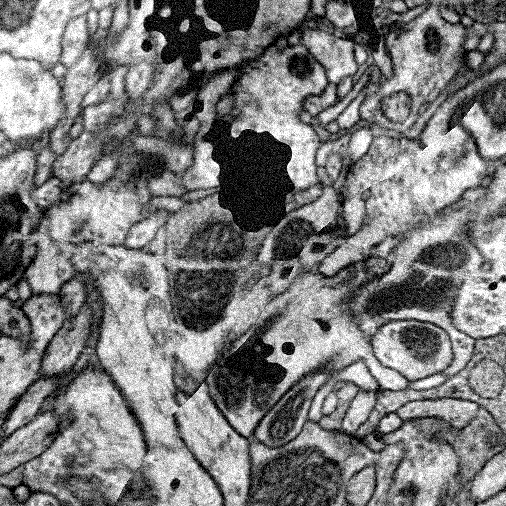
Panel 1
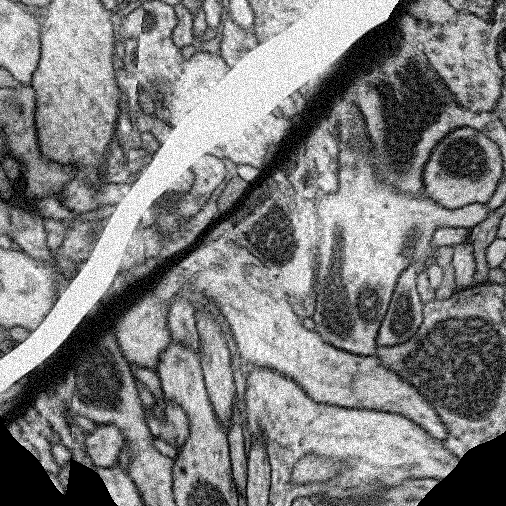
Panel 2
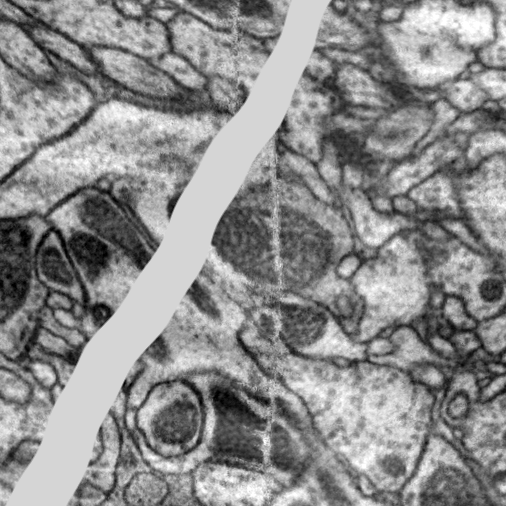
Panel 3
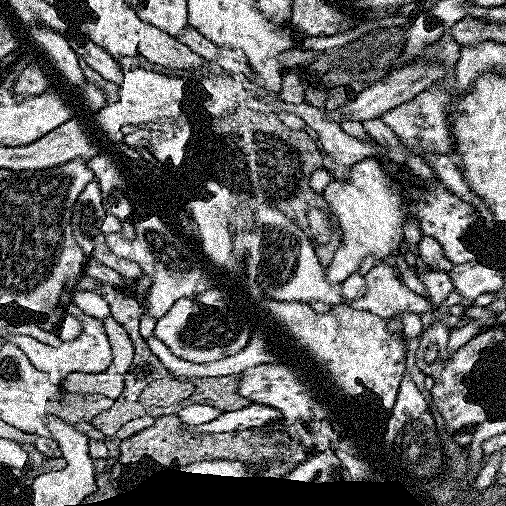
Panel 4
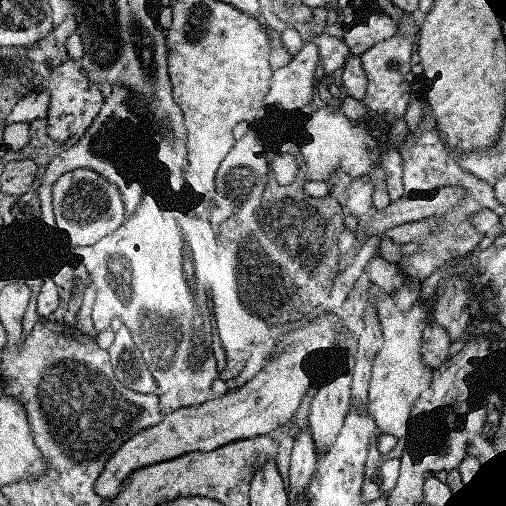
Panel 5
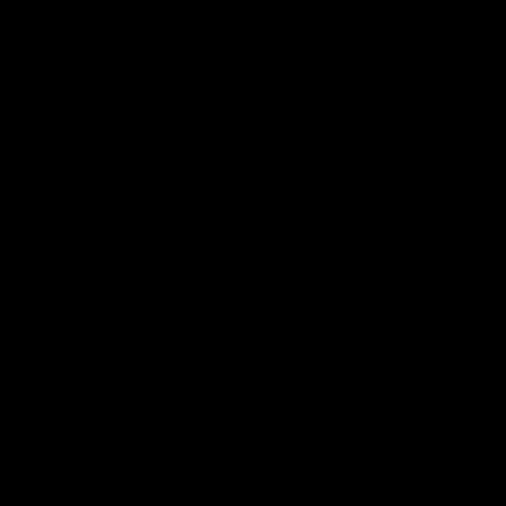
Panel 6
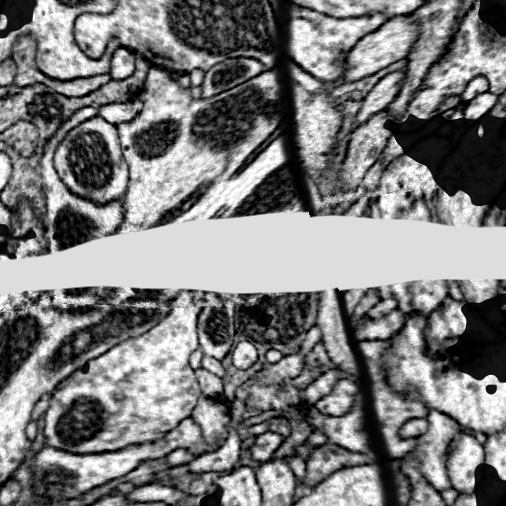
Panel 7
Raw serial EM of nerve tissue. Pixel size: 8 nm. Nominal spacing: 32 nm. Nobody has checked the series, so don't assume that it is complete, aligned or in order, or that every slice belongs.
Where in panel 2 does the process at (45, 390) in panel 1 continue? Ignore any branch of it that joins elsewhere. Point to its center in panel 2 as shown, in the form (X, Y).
(239, 467)

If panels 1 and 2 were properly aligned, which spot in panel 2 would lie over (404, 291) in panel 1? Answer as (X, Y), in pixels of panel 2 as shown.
(398, 122)

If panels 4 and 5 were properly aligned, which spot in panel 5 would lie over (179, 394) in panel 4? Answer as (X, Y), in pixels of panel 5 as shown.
(22, 167)

